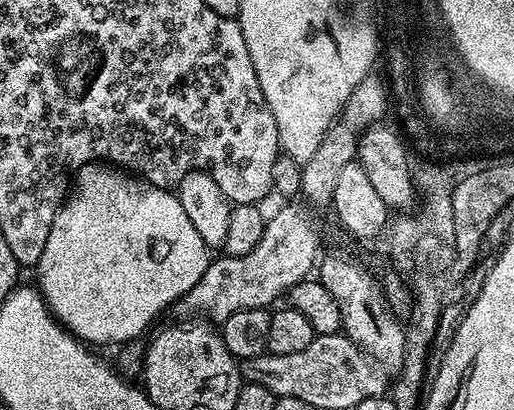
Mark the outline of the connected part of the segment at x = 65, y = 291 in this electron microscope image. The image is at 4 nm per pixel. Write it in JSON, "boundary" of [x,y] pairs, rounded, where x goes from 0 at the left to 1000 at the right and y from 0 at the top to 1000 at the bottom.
{"boundary":[[[175,395],[146,417],[142,451],[136,456],[130,480],[123,485],[123,505],[117,507],[103,537],[103,556],[95,556],[95,585],[88,585],[88,615],[80,615],[80,634],[72,651],[72,666],[76,666],[72,705],[82,717],[84,729],[91,734],[91,746],[105,766],[109,785],[119,788],[156,834],[183,839],[187,846],[216,844],[222,834],[245,839],[265,832],[272,822],[268,815],[280,812],[278,817],[284,817],[288,812],[286,793],[323,746],[333,746],[339,737],[342,744],[356,729],[368,712],[368,702],[375,702],[375,693],[383,693],[383,683],[391,683],[391,673],[399,673],[399,654],[412,637],[412,612],[399,595],[399,585],[391,585],[383,556],[375,556],[374,541],[368,539],[360,507],[352,507],[346,480],[331,461],[315,454],[290,454],[276,434],[257,429],[222,402]]]}

